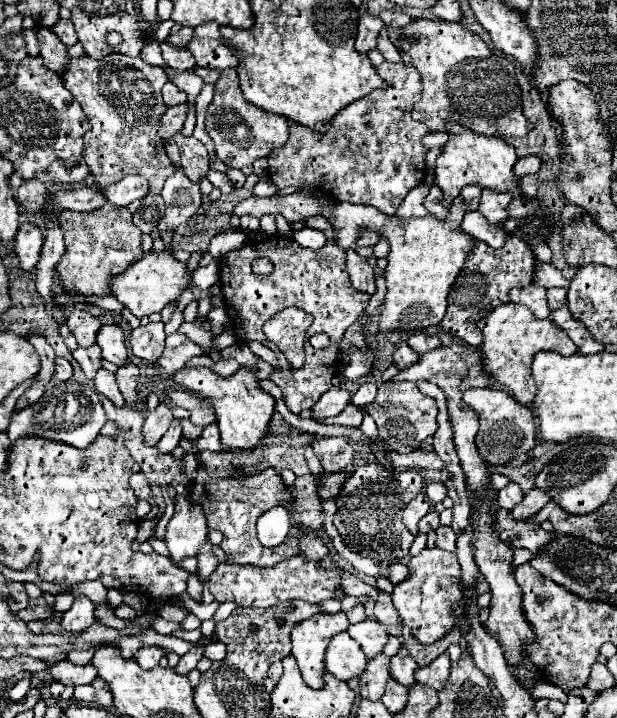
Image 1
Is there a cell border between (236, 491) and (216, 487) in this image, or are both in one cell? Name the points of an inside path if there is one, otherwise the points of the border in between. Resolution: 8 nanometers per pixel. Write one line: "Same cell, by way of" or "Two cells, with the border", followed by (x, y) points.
Same cell, by way of (220, 497)

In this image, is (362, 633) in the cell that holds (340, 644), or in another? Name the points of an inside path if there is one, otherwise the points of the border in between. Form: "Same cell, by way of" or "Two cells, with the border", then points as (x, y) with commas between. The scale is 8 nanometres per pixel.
Two cells, with the border (347, 631), (347, 633), (360, 645), (360, 648), (364, 651), (364, 654), (366, 655), (367, 659)

